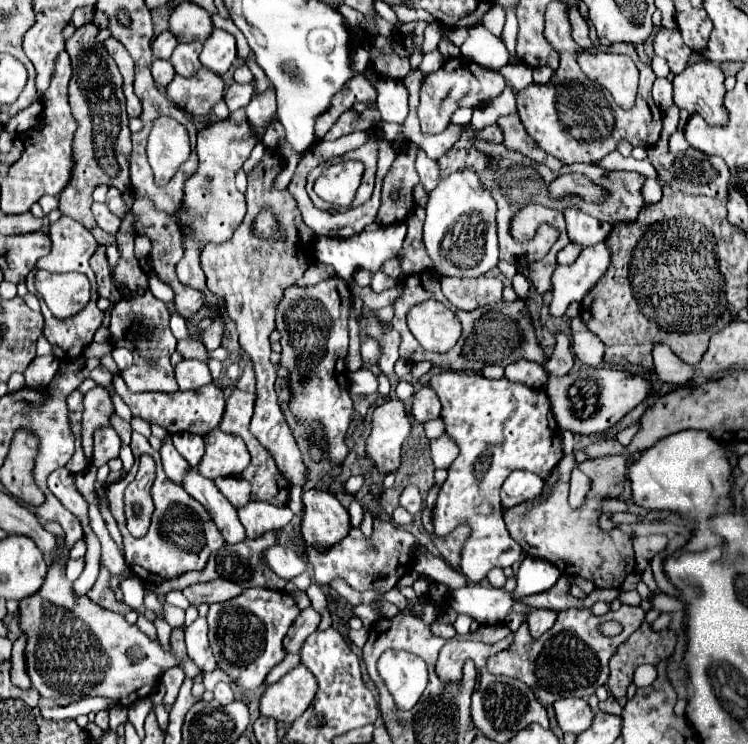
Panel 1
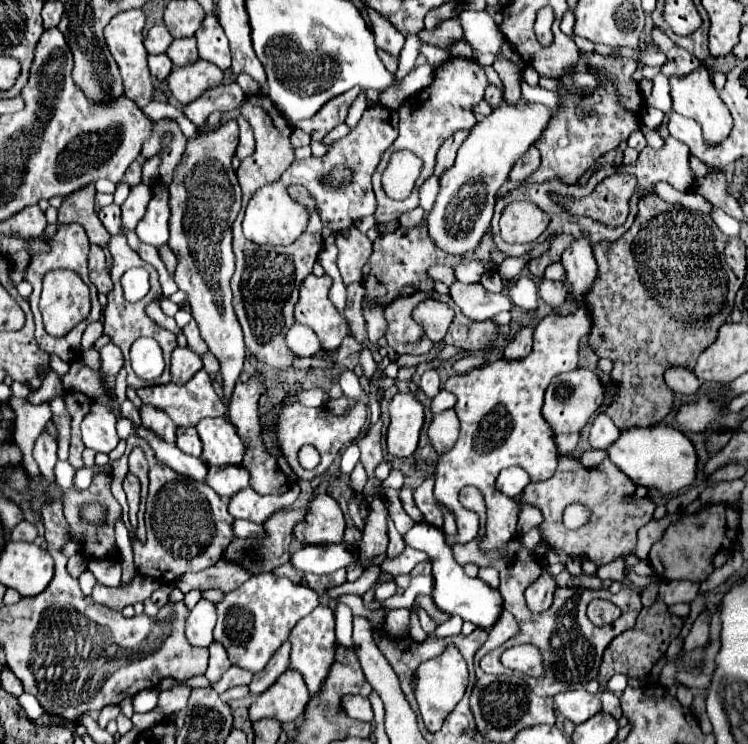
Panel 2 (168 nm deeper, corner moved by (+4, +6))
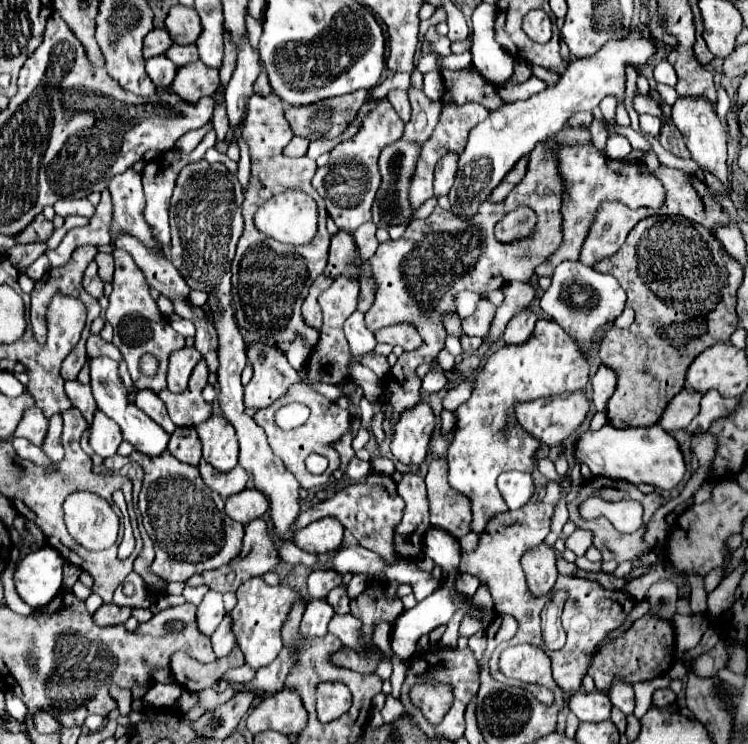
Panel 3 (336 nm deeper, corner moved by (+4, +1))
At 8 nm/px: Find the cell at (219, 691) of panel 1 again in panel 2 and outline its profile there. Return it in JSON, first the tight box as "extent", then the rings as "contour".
{"extent":[206,642,230,684],"contour":[[[216,642],[210,644],[210,664],[206,670],[206,678],[210,680],[210,684],[216,684],[222,674],[230,668],[230,660],[226,658],[226,650],[222,650],[222,646],[218,646]]]}

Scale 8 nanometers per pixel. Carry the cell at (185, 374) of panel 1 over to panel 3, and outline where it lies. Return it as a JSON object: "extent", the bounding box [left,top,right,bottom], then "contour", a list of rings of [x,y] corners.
{"extent":[168,347,202,393],"contour":[[[182,347],[170,355],[170,367],[168,367],[168,389],[170,391],[182,393],[188,387],[190,373],[196,367],[198,359],[202,359],[202,355],[196,351],[196,347]]]}

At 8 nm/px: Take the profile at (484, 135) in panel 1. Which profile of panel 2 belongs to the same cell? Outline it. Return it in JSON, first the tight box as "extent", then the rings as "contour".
{"extent":[436,130,470,176],"contour":[[[458,130],[458,134],[452,134],[438,150],[438,158],[436,158],[436,176],[442,176],[442,172],[446,168],[450,168],[454,164],[454,158],[456,158],[456,152],[458,148],[462,146],[462,142],[468,138],[470,130]]]}

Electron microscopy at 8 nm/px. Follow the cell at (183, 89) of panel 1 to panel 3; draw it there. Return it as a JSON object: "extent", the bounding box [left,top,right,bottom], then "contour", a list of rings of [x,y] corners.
{"extent":[172,61,220,103],"contour":[[[202,61],[180,67],[172,83],[174,93],[182,95],[182,99],[186,99],[188,103],[196,103],[200,97],[214,95],[218,87],[220,87],[218,69],[208,67]]]}

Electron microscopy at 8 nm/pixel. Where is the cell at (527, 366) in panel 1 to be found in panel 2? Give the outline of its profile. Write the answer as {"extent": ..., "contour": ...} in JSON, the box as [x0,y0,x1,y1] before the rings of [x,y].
{"extent":[504,328,532,362],"contour":[[[522,328],[520,334],[506,346],[504,360],[516,362],[516,360],[526,358],[530,352],[532,352],[532,328]]]}

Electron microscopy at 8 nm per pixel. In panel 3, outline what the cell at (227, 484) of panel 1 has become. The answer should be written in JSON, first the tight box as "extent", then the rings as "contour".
{"extent":[198,461,248,497],"contour":[[[200,461],[198,469],[200,469],[200,475],[202,475],[204,483],[212,491],[218,491],[222,497],[230,497],[234,493],[240,493],[246,487],[246,483],[248,483],[248,475],[246,475],[246,471],[240,465],[234,467],[228,473],[220,473],[210,463]]]}

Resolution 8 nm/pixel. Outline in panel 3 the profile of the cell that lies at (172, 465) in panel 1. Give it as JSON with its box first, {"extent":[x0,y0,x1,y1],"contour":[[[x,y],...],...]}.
{"extent":[134,389,176,433],"contour":[[[140,389],[134,401],[150,419],[154,419],[162,429],[166,429],[168,433],[172,433],[176,427],[172,423],[172,419],[168,417],[168,411],[162,403],[162,399],[152,391],[152,389]]]}

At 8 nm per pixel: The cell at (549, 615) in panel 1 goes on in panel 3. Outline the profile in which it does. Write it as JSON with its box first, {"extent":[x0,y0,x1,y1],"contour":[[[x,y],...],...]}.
{"extent":[522,541,558,595],"contour":[[[542,541],[538,547],[526,551],[526,555],[522,557],[522,567],[528,587],[530,591],[534,591],[534,595],[546,595],[554,587],[558,577],[554,547]]]}

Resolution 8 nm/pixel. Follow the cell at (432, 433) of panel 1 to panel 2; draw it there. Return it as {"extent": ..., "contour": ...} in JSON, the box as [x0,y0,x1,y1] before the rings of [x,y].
{"extent":[430,390,456,414],"contour":[[[440,390],[440,394],[430,404],[430,410],[432,410],[432,414],[440,414],[440,412],[452,408],[454,404],[456,404],[456,400],[452,398],[452,394],[446,392],[446,390]]]}

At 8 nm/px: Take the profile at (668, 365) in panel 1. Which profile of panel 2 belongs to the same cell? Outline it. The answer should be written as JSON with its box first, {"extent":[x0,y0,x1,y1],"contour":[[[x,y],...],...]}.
{"extent":[664,366,700,394],"contour":[[[680,366],[666,368],[664,380],[674,392],[682,392],[682,394],[694,394],[700,388],[700,380],[694,376],[694,372]]]}

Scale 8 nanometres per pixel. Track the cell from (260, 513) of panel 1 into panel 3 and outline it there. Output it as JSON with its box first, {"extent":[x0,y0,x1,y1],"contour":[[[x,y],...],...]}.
{"extent":[226,489,268,525],"contour":[[[244,489],[236,495],[226,497],[226,513],[234,521],[248,525],[268,511],[268,499],[258,489]]]}

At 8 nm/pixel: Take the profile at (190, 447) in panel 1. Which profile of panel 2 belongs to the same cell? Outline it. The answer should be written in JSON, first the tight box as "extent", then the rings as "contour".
{"extent":[176,428,202,456],"contour":[[[178,428],[178,440],[176,440],[176,446],[184,452],[184,454],[190,454],[190,456],[200,456],[202,452],[202,442],[198,438],[198,432],[196,428]]]}

